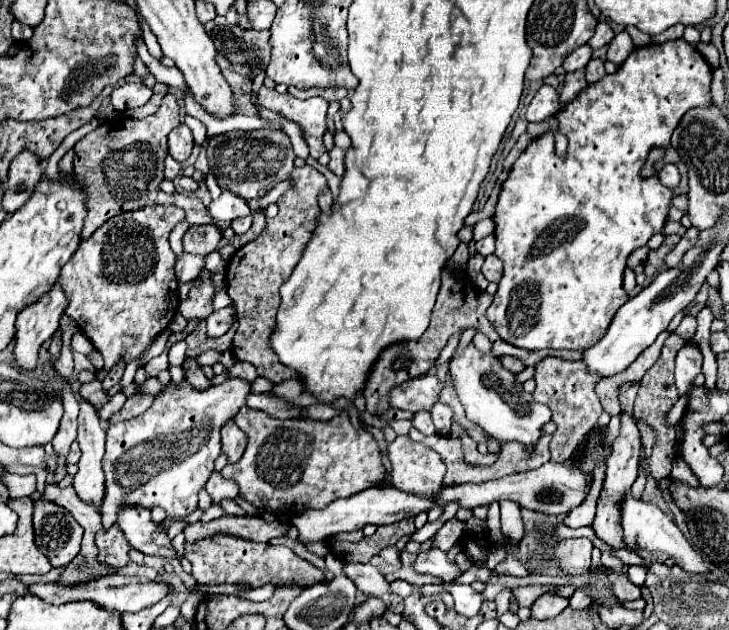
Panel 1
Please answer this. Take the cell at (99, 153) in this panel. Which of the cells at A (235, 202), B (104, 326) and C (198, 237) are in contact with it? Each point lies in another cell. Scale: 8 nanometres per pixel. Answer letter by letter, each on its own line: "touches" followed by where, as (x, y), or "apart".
A: touches (209, 215)
B: touches (137, 209)
C: touches (202, 225)

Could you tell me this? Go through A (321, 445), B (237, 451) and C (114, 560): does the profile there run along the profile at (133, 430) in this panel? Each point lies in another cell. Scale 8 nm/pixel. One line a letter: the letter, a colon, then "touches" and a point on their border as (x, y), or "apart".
A: touches (238, 411)
B: touches (220, 433)
C: touches (108, 527)

